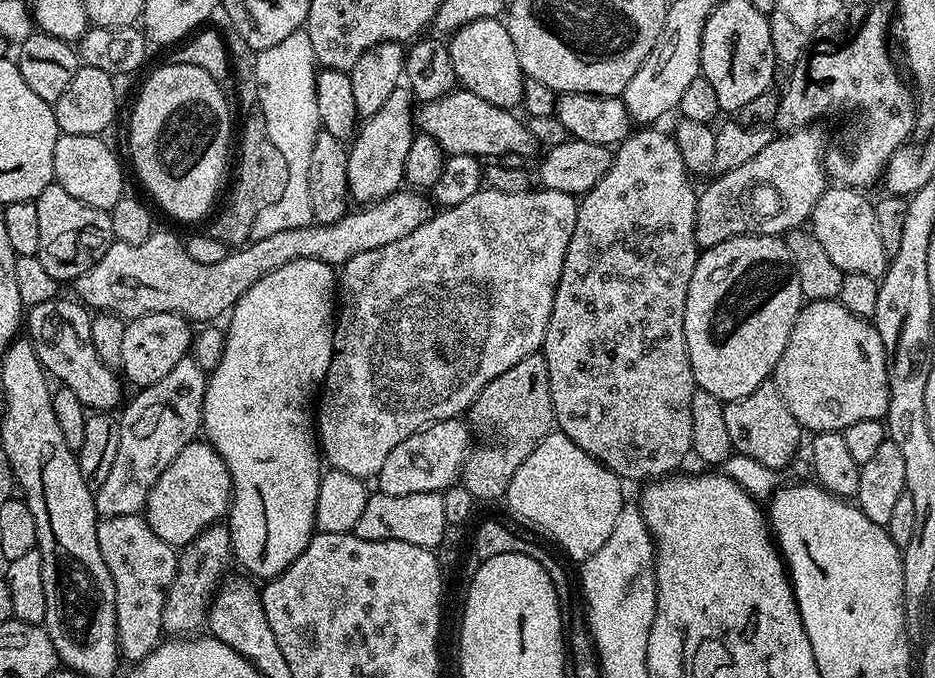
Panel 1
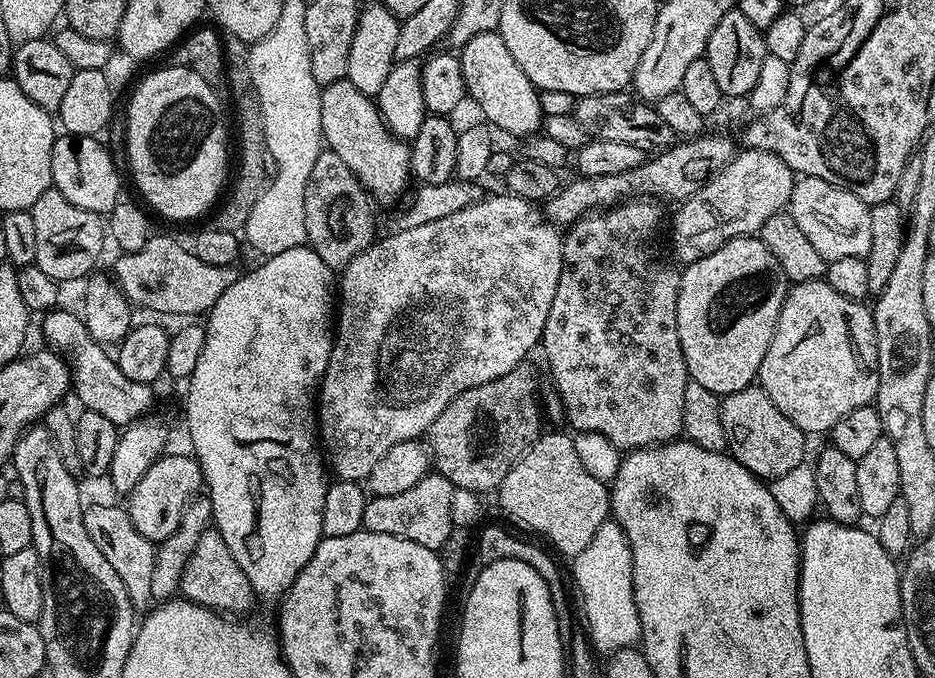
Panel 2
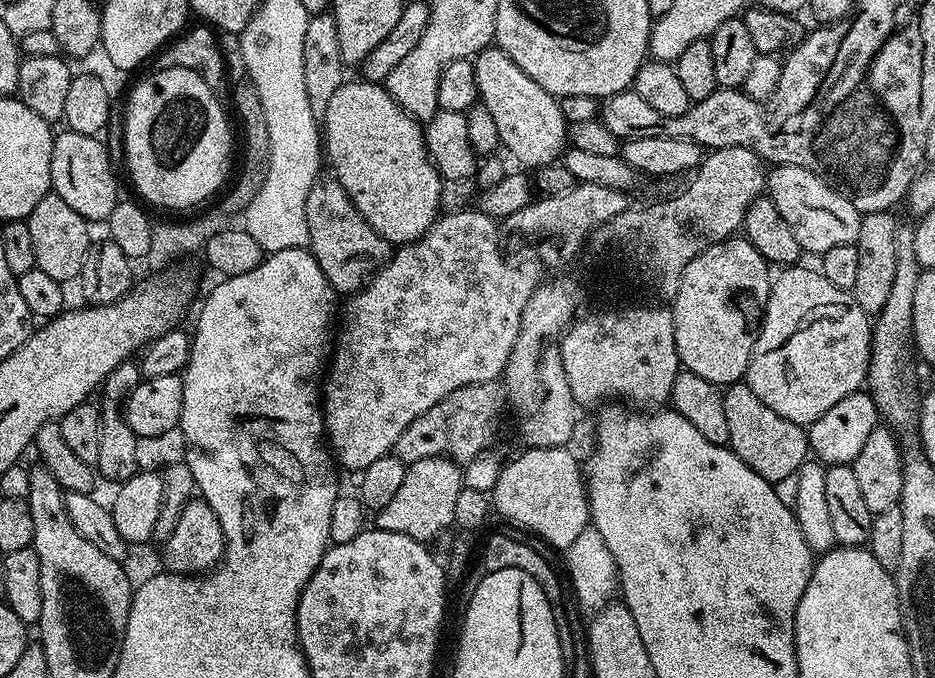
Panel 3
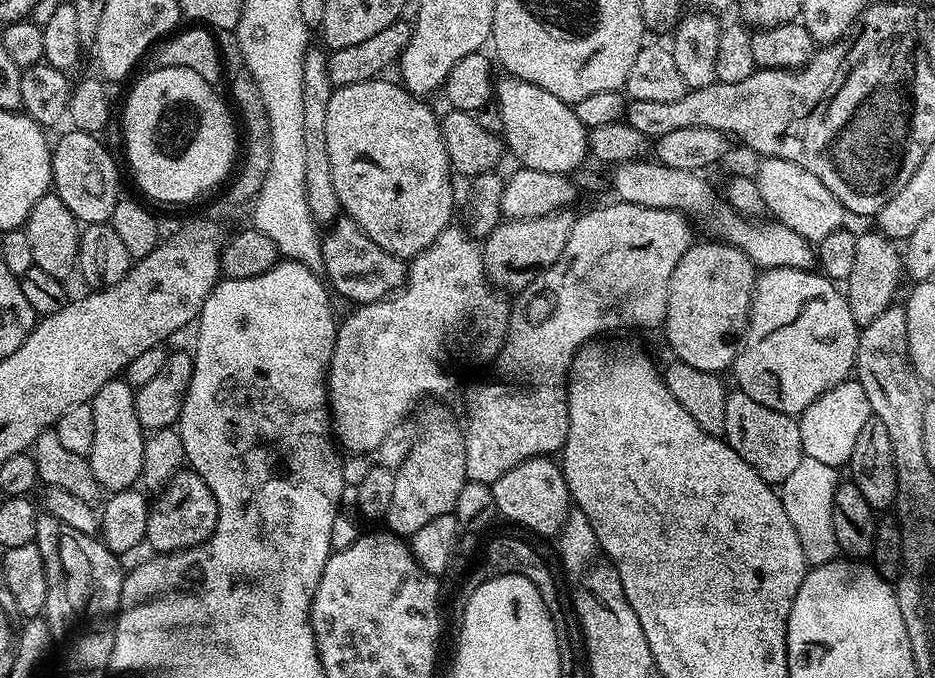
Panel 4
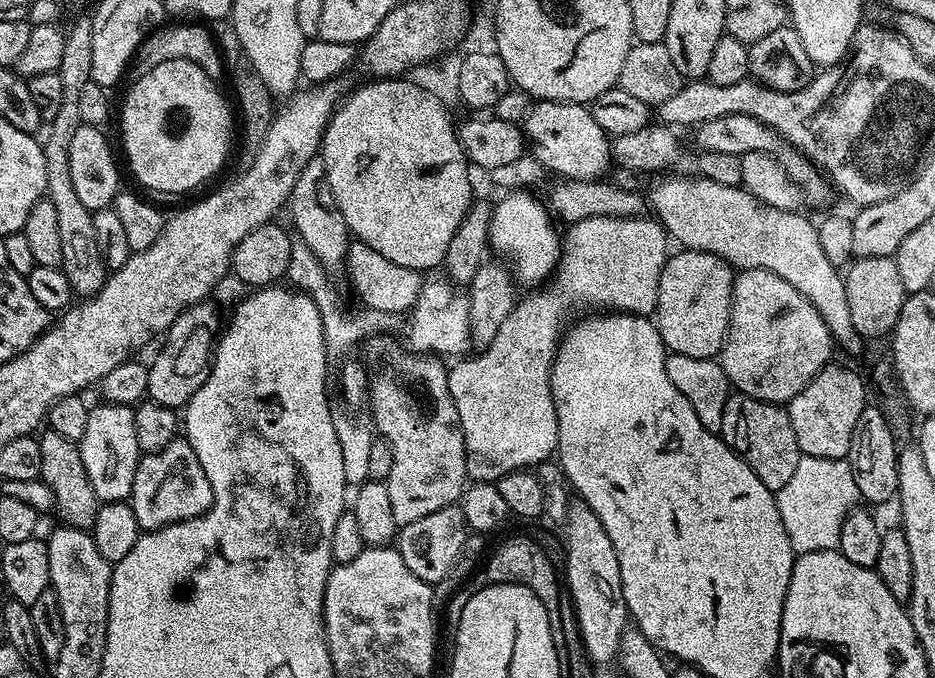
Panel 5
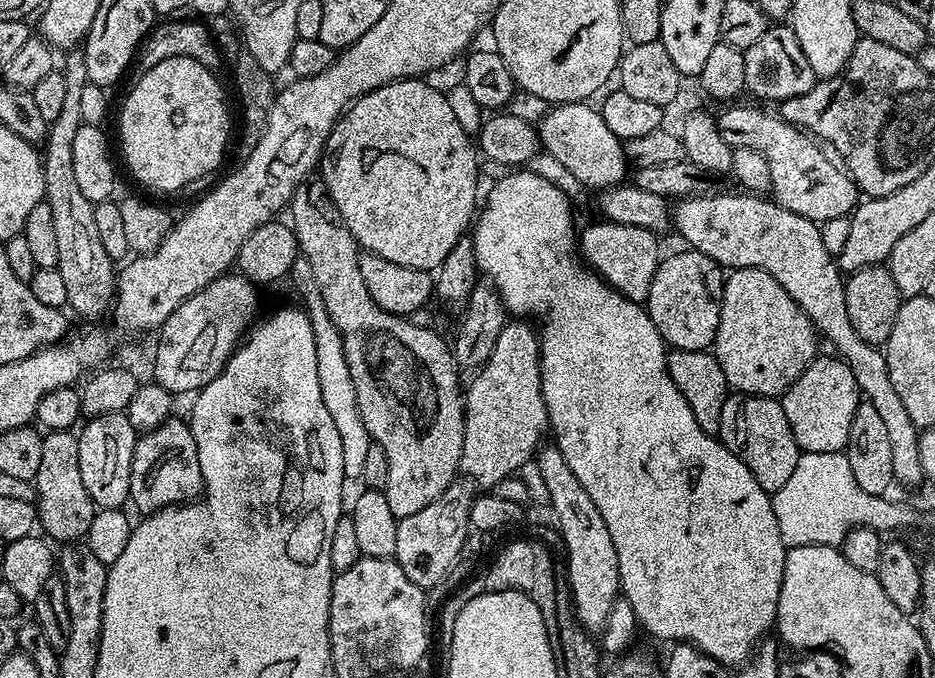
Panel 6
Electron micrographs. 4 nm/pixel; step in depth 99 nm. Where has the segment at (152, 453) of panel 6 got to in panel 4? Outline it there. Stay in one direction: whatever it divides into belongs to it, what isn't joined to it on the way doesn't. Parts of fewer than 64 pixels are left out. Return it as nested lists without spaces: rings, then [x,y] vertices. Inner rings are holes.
[[[181,470],[167,484],[163,485],[159,492],[160,497],[154,500],[154,510],[148,513],[146,534],[144,535],[147,547],[152,547],[153,553],[181,552],[183,548],[193,548],[212,537],[218,522],[218,502],[214,498],[210,486],[206,486],[206,482],[199,474],[191,470]]]

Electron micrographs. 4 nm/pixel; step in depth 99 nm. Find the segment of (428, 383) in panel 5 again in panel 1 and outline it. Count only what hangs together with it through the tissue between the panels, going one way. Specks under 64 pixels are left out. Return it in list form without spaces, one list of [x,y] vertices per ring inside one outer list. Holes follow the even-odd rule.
[[[376,490],[369,495],[362,515],[358,517],[354,534],[370,542],[397,540],[398,542],[410,542],[410,546],[422,546],[436,550],[439,549],[442,534],[448,525],[441,493],[427,492],[426,494],[391,496]]]

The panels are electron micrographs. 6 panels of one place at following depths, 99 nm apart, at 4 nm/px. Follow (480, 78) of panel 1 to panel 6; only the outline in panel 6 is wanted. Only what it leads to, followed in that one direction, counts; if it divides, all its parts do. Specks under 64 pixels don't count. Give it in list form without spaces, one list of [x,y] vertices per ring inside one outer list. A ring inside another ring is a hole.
[[[588,102],[578,104],[557,104],[549,110],[538,125],[540,146],[572,171],[574,178],[584,184],[585,189],[603,190],[615,188],[625,183],[624,176],[630,172],[630,161],[625,155],[625,145],[614,134],[610,134],[610,126],[602,122],[599,107]]]

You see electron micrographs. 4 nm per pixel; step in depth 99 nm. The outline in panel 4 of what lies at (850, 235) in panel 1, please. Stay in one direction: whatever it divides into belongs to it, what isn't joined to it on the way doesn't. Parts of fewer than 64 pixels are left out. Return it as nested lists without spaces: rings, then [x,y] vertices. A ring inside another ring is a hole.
[[[773,156],[761,159],[759,163],[754,171],[758,194],[762,194],[764,207],[770,216],[772,212],[771,219],[775,223],[794,230],[794,234],[802,234],[802,238],[809,242],[819,242],[845,227],[846,213],[842,202],[838,202],[838,198],[834,198],[834,194],[830,194],[814,174],[810,174],[810,170],[802,170],[802,166],[786,158]]]

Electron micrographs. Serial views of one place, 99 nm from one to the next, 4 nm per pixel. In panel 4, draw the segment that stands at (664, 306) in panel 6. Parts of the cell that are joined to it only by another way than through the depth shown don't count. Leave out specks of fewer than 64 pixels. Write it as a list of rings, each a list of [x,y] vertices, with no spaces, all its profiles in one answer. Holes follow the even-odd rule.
[[[694,242],[682,254],[682,262],[674,266],[662,333],[679,363],[694,366],[694,370],[724,374],[736,359],[738,344],[732,341],[732,331],[739,320],[741,323],[747,317],[758,269],[734,245],[712,243],[716,244]]]

